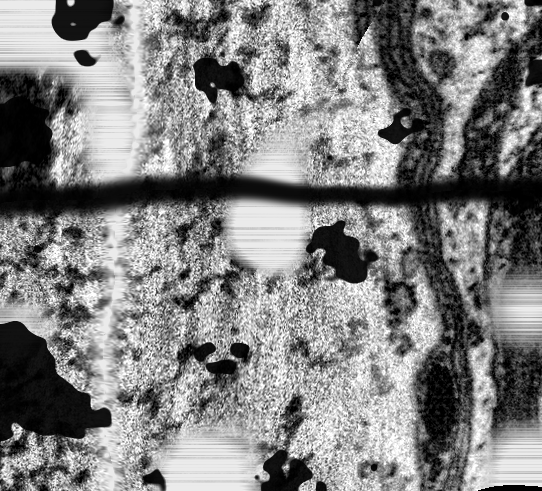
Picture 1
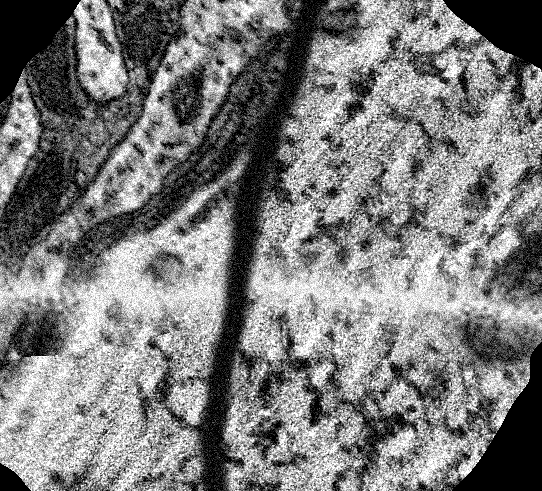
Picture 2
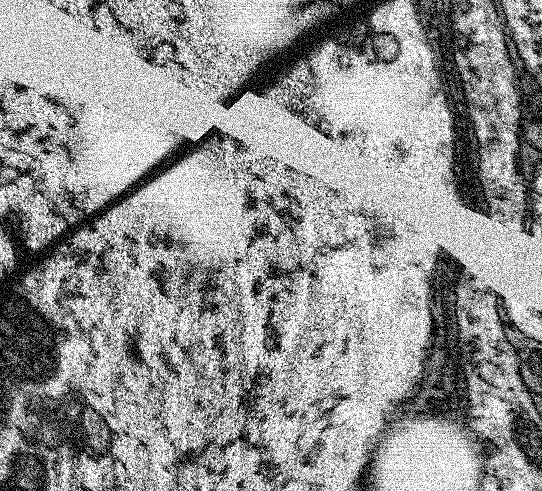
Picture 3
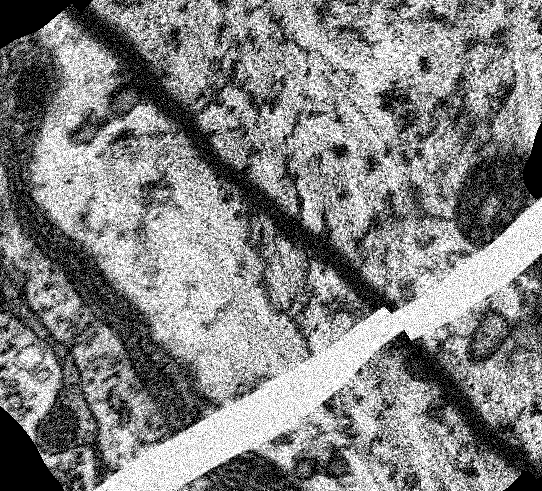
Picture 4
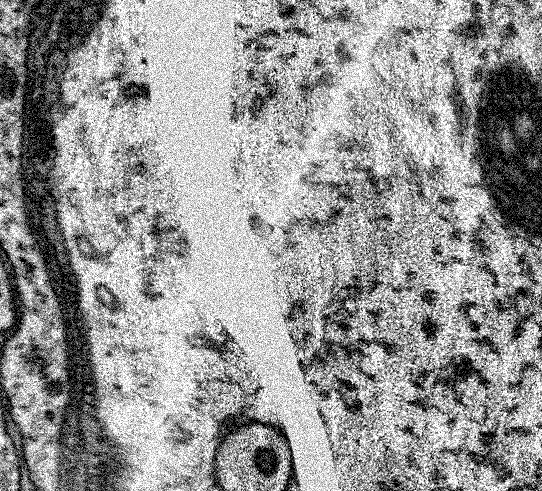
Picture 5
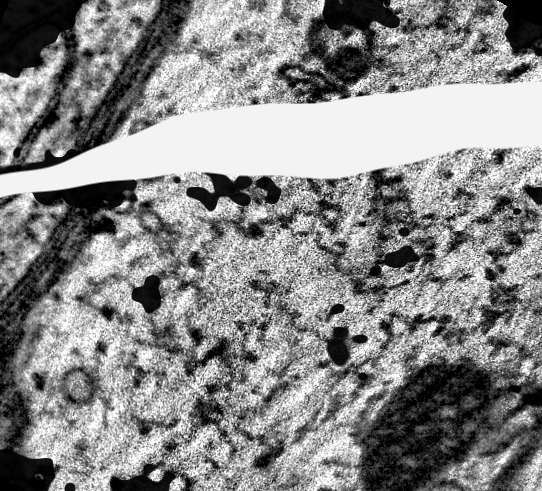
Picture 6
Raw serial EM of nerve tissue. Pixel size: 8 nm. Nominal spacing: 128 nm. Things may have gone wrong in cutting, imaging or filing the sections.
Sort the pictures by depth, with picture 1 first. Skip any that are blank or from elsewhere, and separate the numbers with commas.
1, 2, 4, 3, 5, 6

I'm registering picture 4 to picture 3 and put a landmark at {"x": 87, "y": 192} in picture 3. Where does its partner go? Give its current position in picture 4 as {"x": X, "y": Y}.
{"x": 358, "y": 64}

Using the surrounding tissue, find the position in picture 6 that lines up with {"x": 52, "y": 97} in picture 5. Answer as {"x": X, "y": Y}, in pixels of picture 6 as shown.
{"x": 41, "y": 307}

